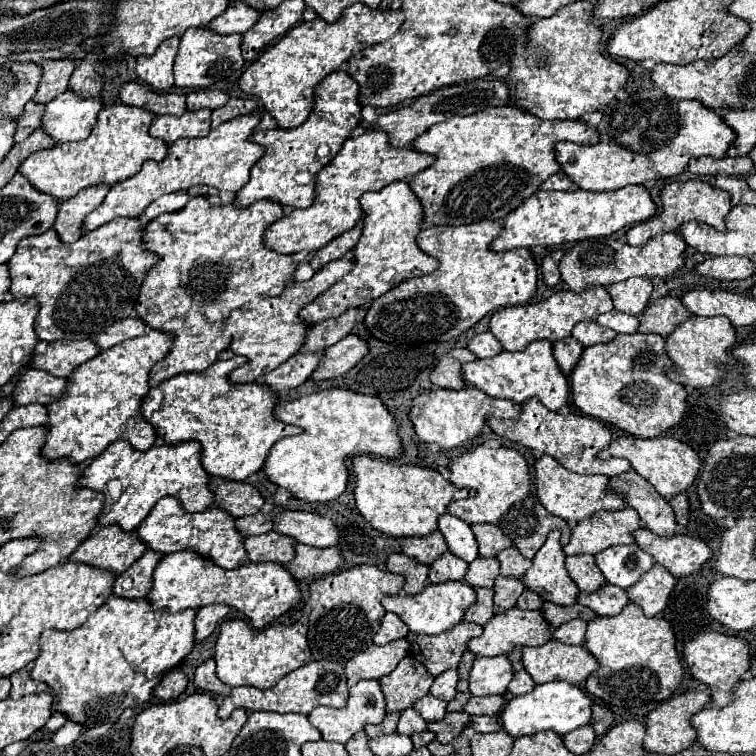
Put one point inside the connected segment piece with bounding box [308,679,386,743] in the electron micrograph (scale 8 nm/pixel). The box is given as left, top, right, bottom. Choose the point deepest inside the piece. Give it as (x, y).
(366, 703)

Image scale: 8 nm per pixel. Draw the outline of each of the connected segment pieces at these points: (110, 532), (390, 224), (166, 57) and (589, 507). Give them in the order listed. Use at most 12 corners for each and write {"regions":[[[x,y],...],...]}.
{"regions":[[[108,525],[70,561],[122,575],[144,555],[136,531]],[[406,181],[364,193],[354,267],[300,309],[306,325],[370,303],[436,259],[416,249]],[[178,39],[136,57],[136,75],[158,91],[174,85]],[[550,455],[534,485],[548,513],[576,523],[626,507],[604,475],[578,475]]]}

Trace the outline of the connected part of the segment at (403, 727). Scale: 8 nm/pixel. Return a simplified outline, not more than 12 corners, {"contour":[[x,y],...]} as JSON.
{"contour":[[412,707],[400,713],[400,735],[426,731],[426,721]]}

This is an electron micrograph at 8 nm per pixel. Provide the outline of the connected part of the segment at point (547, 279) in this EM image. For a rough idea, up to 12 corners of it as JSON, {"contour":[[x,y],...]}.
{"contour":[[560,249],[542,259],[542,279],[554,287],[560,283]]}

